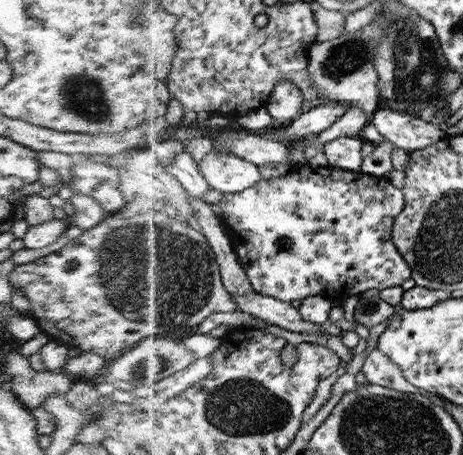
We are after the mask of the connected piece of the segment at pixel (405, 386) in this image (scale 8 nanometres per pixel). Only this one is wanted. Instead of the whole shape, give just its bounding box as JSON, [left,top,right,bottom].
[362,347,419,393]

